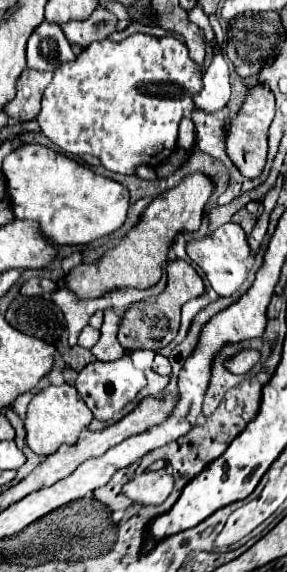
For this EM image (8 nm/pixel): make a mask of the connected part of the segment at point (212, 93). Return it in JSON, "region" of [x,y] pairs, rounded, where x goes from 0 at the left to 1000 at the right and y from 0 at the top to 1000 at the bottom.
{"region":[[[735,28],[735,49],[749,56],[749,73],[756,80],[742,84],[742,108],[707,129],[707,157],[693,168],[679,168],[679,185],[714,192],[714,196],[749,196],[791,185],[805,171],[805,154],[798,154],[798,115],[777,94],[777,77],[784,77],[784,59],[770,52],[770,42],[756,28]]]}

